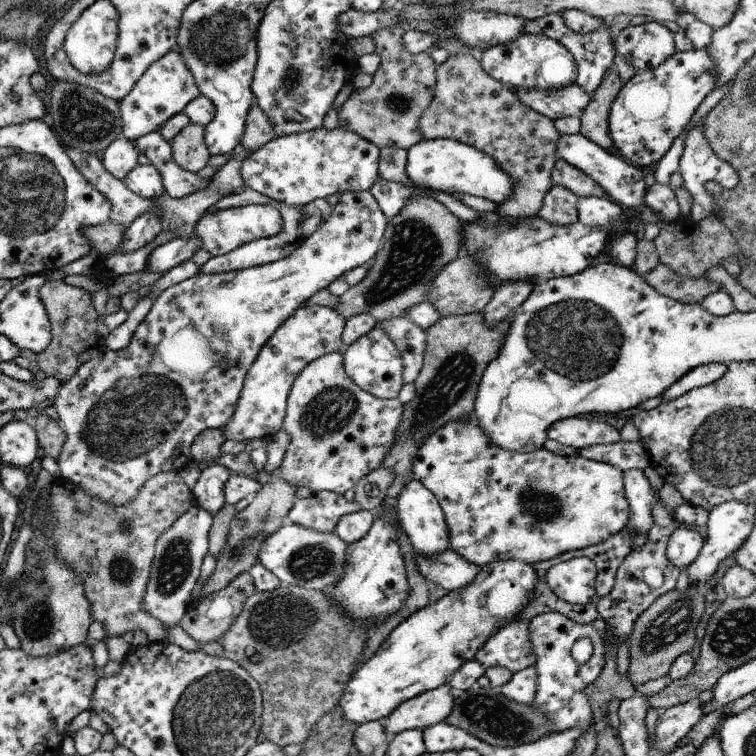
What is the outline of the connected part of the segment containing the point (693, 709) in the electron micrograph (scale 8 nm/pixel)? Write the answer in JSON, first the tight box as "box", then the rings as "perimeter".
{"box":[654,703,703,755],"perimeter":[[[681,703],[661,710],[656,724],[654,755],[668,755],[678,748],[680,740],[686,738],[703,715],[702,704],[692,706],[692,704]]]}

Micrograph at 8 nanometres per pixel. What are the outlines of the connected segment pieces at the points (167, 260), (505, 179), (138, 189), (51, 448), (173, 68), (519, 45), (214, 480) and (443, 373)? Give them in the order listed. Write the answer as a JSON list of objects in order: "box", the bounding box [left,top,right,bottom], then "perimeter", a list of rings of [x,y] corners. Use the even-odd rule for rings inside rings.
[{"box":[146,232,202,272],"perimeter":[[[196,232],[191,237],[172,239],[162,246],[158,246],[147,258],[146,270],[153,272],[167,272],[191,260],[197,250],[202,248],[200,238]]]},{"box":[405,139,513,206],"perimeter":[[[423,139],[407,151],[405,172],[408,180],[418,189],[430,189],[449,194],[466,194],[493,201],[497,206],[512,193],[513,181],[492,158],[480,150],[451,139]]]},{"box":[121,164,165,199],"perimeter":[[[152,164],[137,165],[121,182],[137,196],[146,199],[158,199],[165,194],[162,175]]]},{"box":[32,414,67,459],"perimeter":[[[39,414],[32,422],[39,440],[39,448],[44,451],[43,456],[54,459],[61,457],[61,451],[67,435],[58,420]]]},{"box":[119,46,201,140],"perimeter":[[[174,46],[170,53],[152,63],[147,73],[139,79],[135,89],[122,100],[119,110],[122,112],[123,136],[134,140],[160,132],[170,118],[182,113],[183,109],[199,95],[201,93],[192,74],[180,57],[179,49]]]},{"box":[478,32,577,91],"perimeter":[[[522,32],[515,40],[488,47],[478,54],[482,69],[498,82],[518,91],[564,89],[577,80],[577,67],[572,54],[555,39],[544,34]]]},{"box":[191,466,231,515],"perimeter":[[[210,466],[202,471],[191,490],[194,504],[214,515],[225,506],[225,483],[229,480],[231,472],[224,466]]]},{"box":[381,313,510,500],"perimeter":[[[471,313],[470,315],[453,315],[442,317],[430,329],[426,330],[427,346],[423,368],[418,377],[413,381],[415,396],[408,405],[403,406],[403,416],[396,428],[393,444],[390,451],[384,456],[381,468],[393,473],[392,485],[388,488],[387,498],[396,500],[405,488],[406,478],[412,473],[413,461],[416,450],[423,446],[423,443],[431,438],[430,435],[437,432],[441,427],[448,425],[448,422],[459,422],[467,420],[474,411],[474,402],[477,396],[477,388],[482,379],[484,370],[502,349],[505,337],[507,336],[510,320],[500,322],[490,327],[485,322],[482,313]]]}]

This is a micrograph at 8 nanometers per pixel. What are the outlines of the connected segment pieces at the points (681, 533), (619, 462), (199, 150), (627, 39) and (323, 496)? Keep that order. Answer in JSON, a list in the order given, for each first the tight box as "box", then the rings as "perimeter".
[{"box":[667,524,705,569],"perimeter":[[[677,524],[667,543],[668,561],[678,569],[690,567],[700,555],[705,539],[696,529],[686,524]]]},{"box":[577,441,652,472],"perimeter":[[[622,441],[617,444],[600,444],[578,449],[577,455],[617,467],[623,472],[629,469],[645,469],[652,466],[651,453],[640,441]]]},{"box":[171,123,209,173],"perimeter":[[[189,123],[171,142],[171,156],[183,170],[198,173],[209,164],[204,126]]]},{"box":[614,21,676,72],"perimeter":[[[656,21],[624,28],[614,40],[615,50],[636,72],[654,69],[676,52],[675,34]]]},{"box":[286,491,362,532],"perimeter":[[[324,491],[321,493],[312,493],[310,498],[297,499],[292,506],[292,509],[288,512],[286,520],[287,523],[301,525],[306,529],[334,532],[338,522],[345,515],[359,512],[361,509],[362,508],[356,501],[348,502],[343,495],[338,495],[337,493],[331,491]]]}]

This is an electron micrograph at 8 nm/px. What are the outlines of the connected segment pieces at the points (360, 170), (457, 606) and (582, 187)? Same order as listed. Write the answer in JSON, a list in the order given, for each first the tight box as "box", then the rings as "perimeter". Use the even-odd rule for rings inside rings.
[{"box":[240,126,381,207],"perimeter":[[[322,126],[317,130],[271,139],[242,162],[240,173],[247,189],[253,189],[276,203],[302,207],[332,194],[370,191],[381,177],[380,156],[379,149],[372,142],[355,132],[343,127],[326,130]]]},{"box":[338,559,536,725],"perimeter":[[[516,559],[496,560],[480,567],[475,582],[467,588],[451,591],[435,604],[418,610],[406,618],[390,632],[390,635],[380,644],[378,651],[355,670],[345,685],[338,702],[343,716],[356,725],[384,721],[398,706],[409,699],[448,684],[451,675],[465,661],[475,659],[476,652],[494,631],[504,627],[521,613],[531,599],[536,582],[534,568],[529,563]]]},{"box":[551,159,605,197],"perimeter":[[[558,159],[551,173],[554,186],[570,190],[576,197],[605,197],[605,191],[578,168],[571,166],[563,159]]]}]

